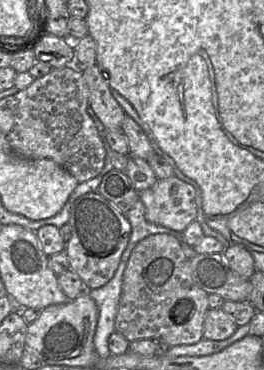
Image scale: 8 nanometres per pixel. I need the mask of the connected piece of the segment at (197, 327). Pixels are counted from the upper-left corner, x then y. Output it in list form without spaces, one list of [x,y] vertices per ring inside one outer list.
[[[166,233],[150,235],[132,250],[123,274],[115,332],[129,342],[160,340],[169,346],[196,344],[203,339],[209,294],[193,279],[190,259],[178,240]]]

